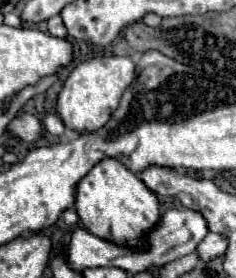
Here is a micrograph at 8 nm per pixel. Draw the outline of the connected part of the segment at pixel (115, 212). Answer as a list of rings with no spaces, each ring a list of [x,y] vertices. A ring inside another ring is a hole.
[[[105,158],[77,184],[75,210],[83,222],[83,226],[113,244],[127,246],[133,250],[147,248],[147,234],[159,224],[161,210],[157,196],[137,178],[129,168],[125,168],[115,158]]]

